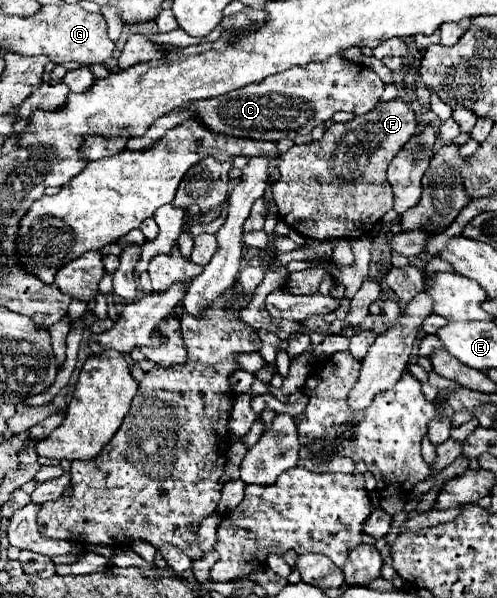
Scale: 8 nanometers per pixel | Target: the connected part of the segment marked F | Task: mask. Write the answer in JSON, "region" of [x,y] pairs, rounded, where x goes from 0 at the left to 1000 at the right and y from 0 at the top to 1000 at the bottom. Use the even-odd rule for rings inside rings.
{"region":[[[787,167],[759,174],[742,191],[714,194],[690,207],[666,207],[646,234],[586,244],[561,268],[561,301],[545,311],[549,331],[561,348],[561,365],[573,368],[594,388],[626,401],[682,401],[730,398],[751,385],[767,361],[791,348],[791,318],[775,298],[783,271],[811,247],[835,221],[835,194],[823,174]]]}

